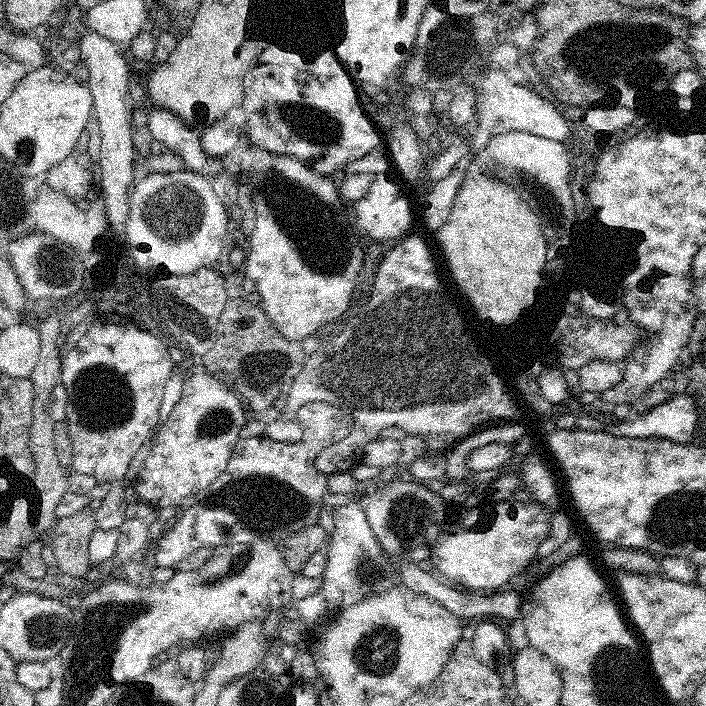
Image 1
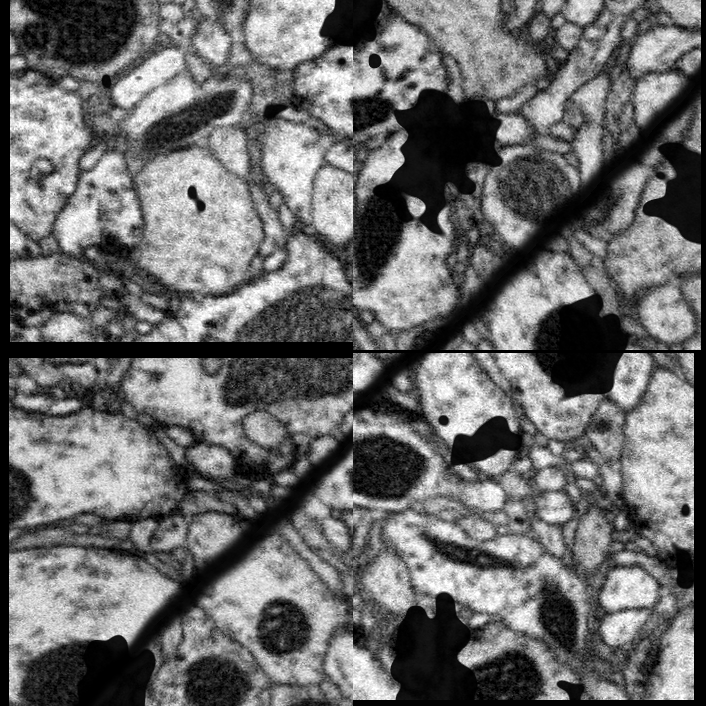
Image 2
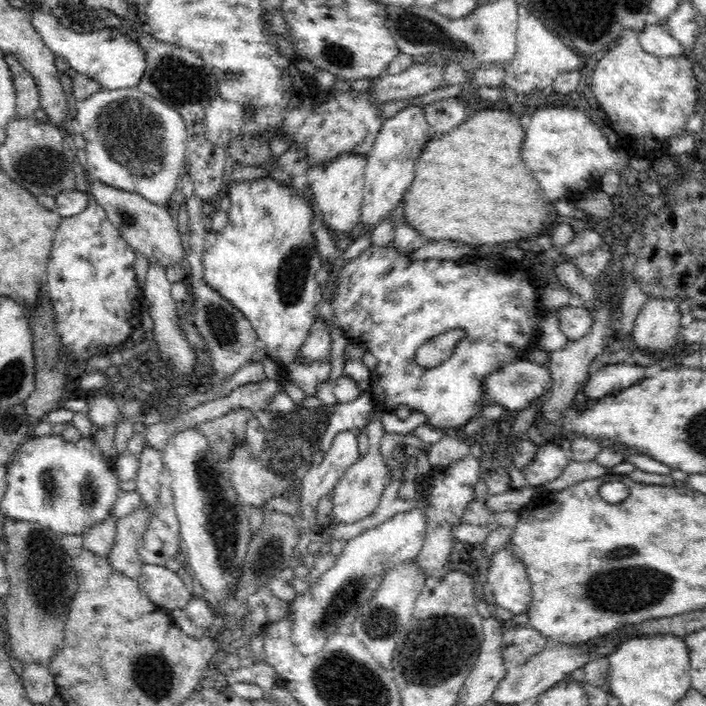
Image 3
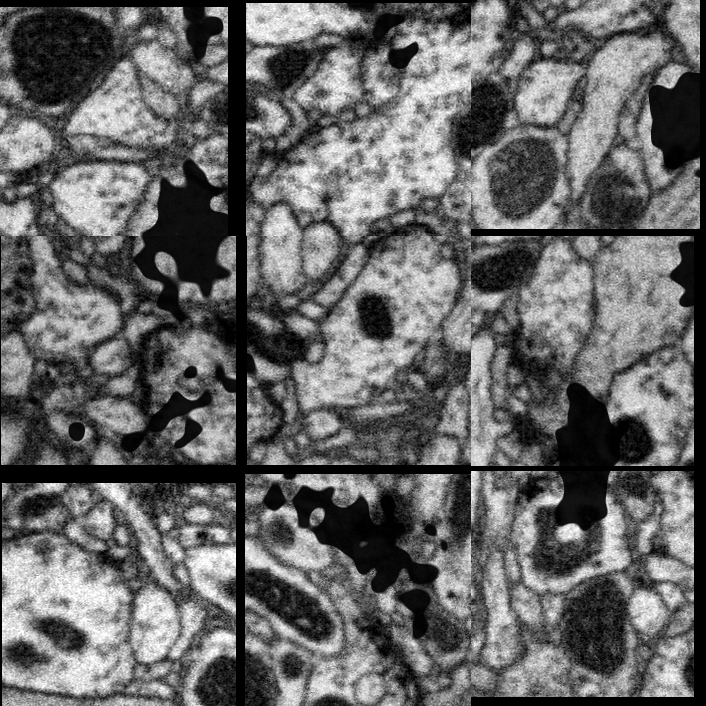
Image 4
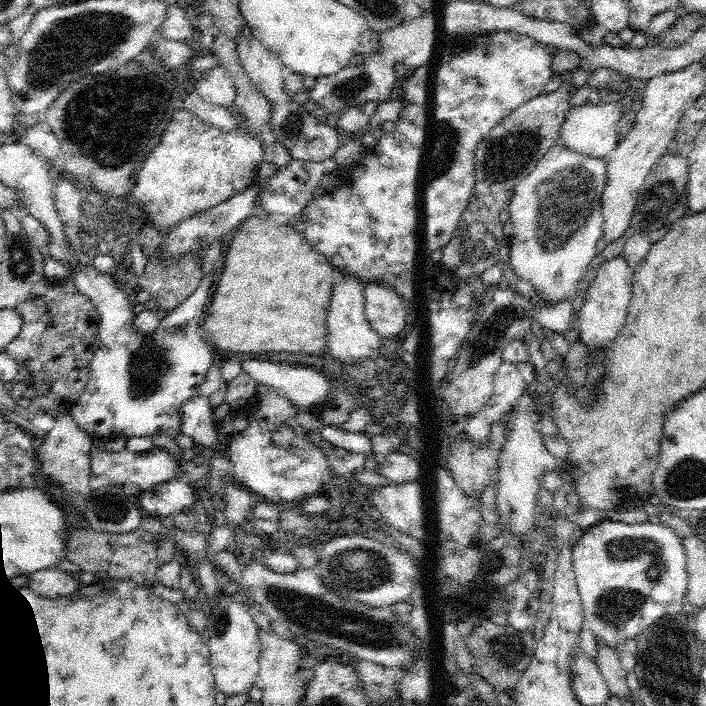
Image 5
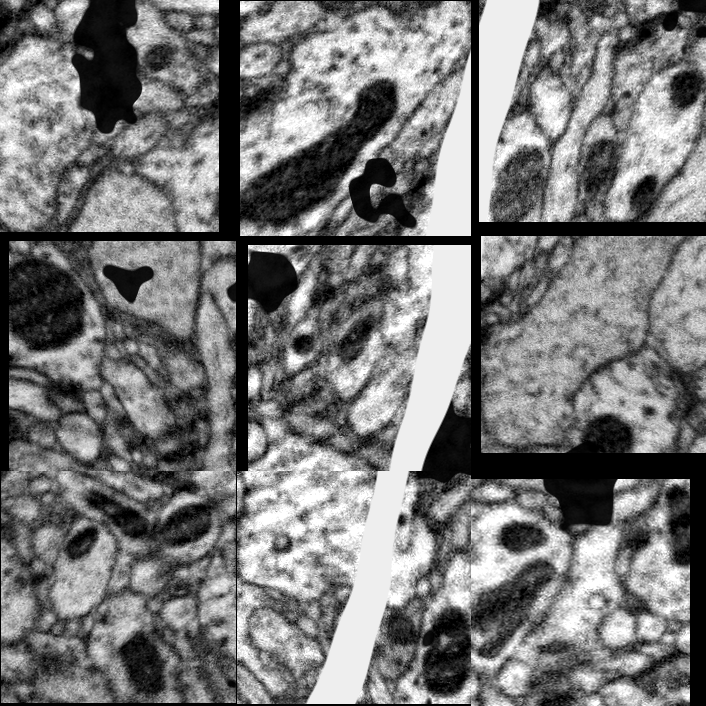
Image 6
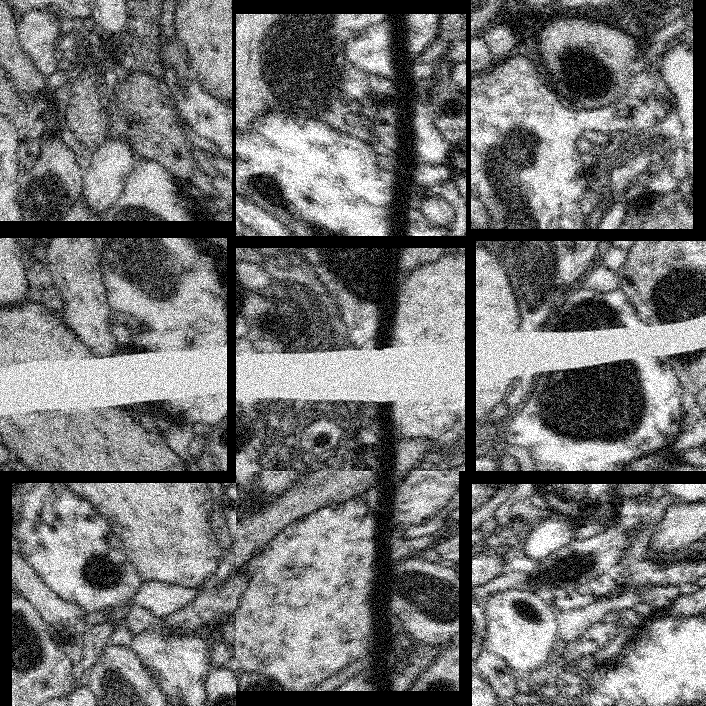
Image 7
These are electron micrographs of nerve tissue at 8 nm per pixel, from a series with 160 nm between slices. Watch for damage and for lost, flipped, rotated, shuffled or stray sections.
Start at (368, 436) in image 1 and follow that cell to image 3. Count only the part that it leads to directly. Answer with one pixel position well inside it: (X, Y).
(392, 308)

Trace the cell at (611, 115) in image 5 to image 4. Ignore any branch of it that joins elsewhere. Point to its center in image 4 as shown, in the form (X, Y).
(542, 97)

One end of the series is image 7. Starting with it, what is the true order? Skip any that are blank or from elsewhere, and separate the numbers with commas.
7, 6, 5, 4, 3, 2, 1

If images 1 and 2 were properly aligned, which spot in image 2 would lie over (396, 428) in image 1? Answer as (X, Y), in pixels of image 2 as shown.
(306, 428)

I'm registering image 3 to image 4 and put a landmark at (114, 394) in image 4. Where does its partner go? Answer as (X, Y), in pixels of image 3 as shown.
(547, 359)

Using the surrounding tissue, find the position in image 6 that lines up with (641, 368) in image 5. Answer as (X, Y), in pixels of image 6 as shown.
(566, 333)

